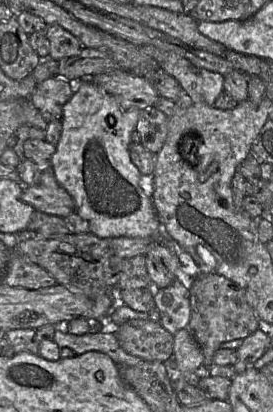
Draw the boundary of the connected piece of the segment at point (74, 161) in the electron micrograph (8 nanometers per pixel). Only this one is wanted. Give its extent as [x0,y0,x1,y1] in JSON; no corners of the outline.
[51,79,163,240]

